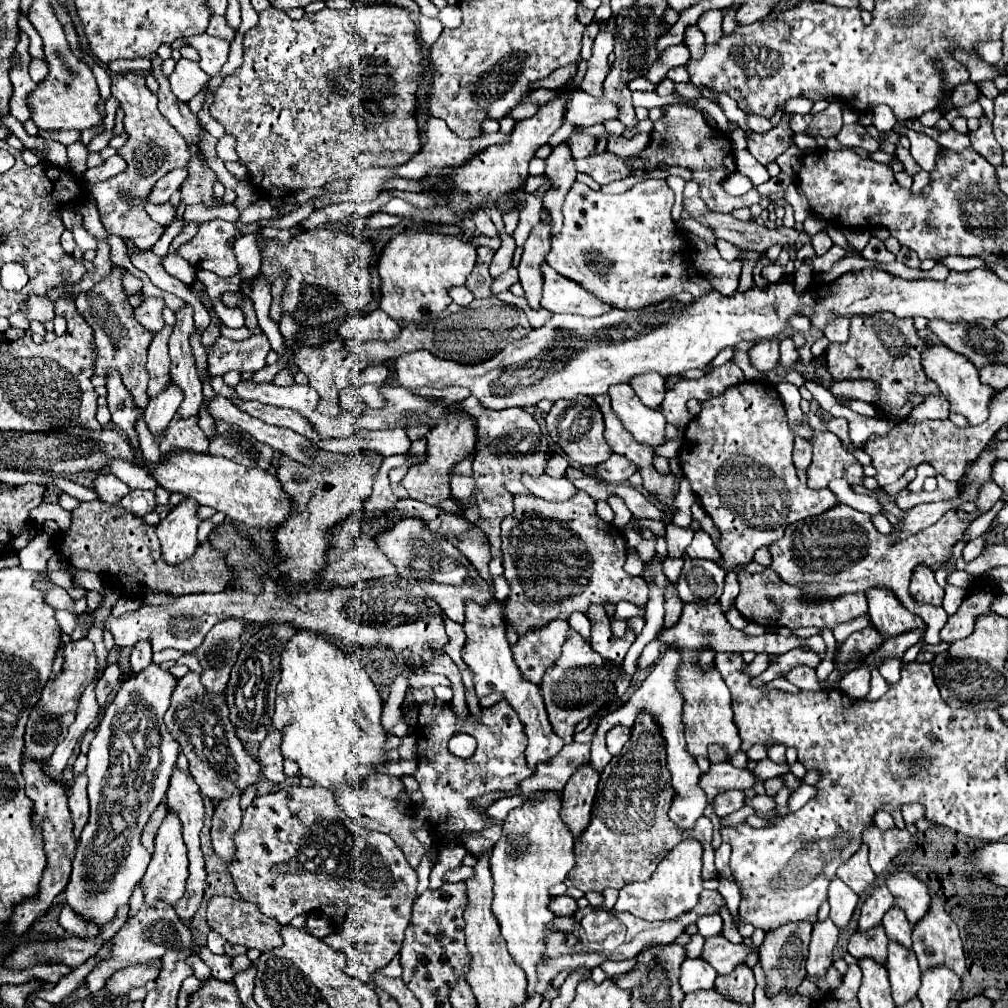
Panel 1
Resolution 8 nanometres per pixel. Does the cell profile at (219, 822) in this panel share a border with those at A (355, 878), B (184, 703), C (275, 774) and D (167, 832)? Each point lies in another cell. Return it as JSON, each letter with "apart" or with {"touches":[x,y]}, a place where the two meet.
{"A":{"touches":[232,838]},"B":{"touches":[229,795]},"C":"apart","D":"apart"}

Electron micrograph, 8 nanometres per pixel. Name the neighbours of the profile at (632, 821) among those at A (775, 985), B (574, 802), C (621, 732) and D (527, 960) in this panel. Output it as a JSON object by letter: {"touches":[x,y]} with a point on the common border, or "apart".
{"A":"apart","B":{"touches":[592,805]},"C":{"touches":[626,742]},"D":{"touches":[573,858]}}

